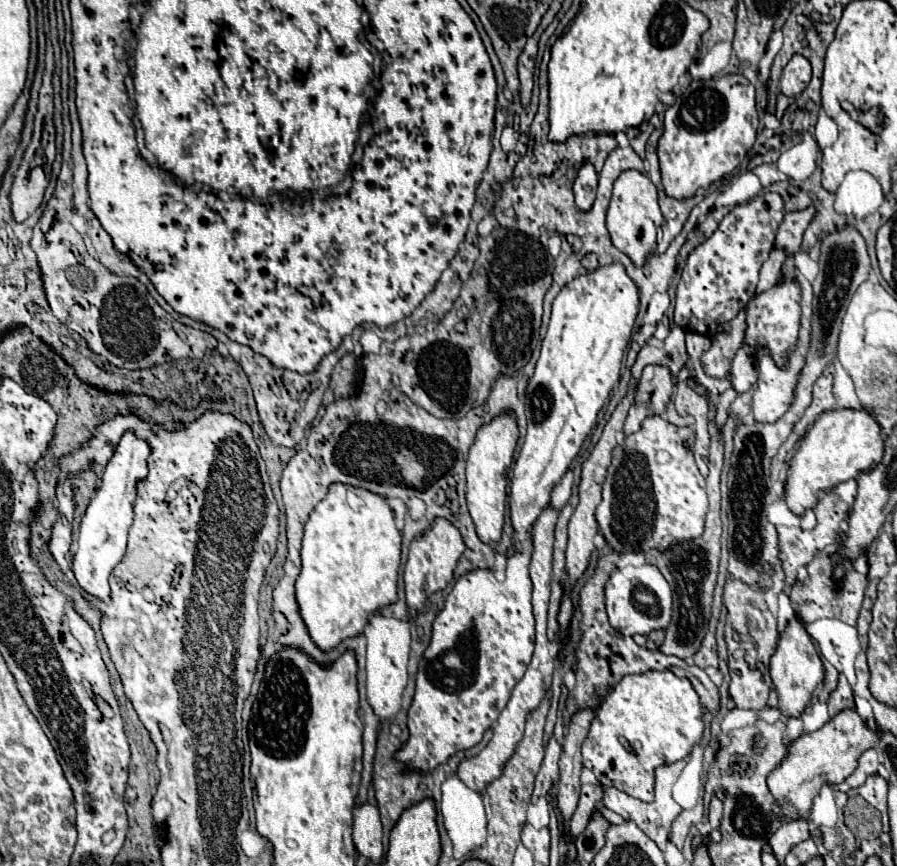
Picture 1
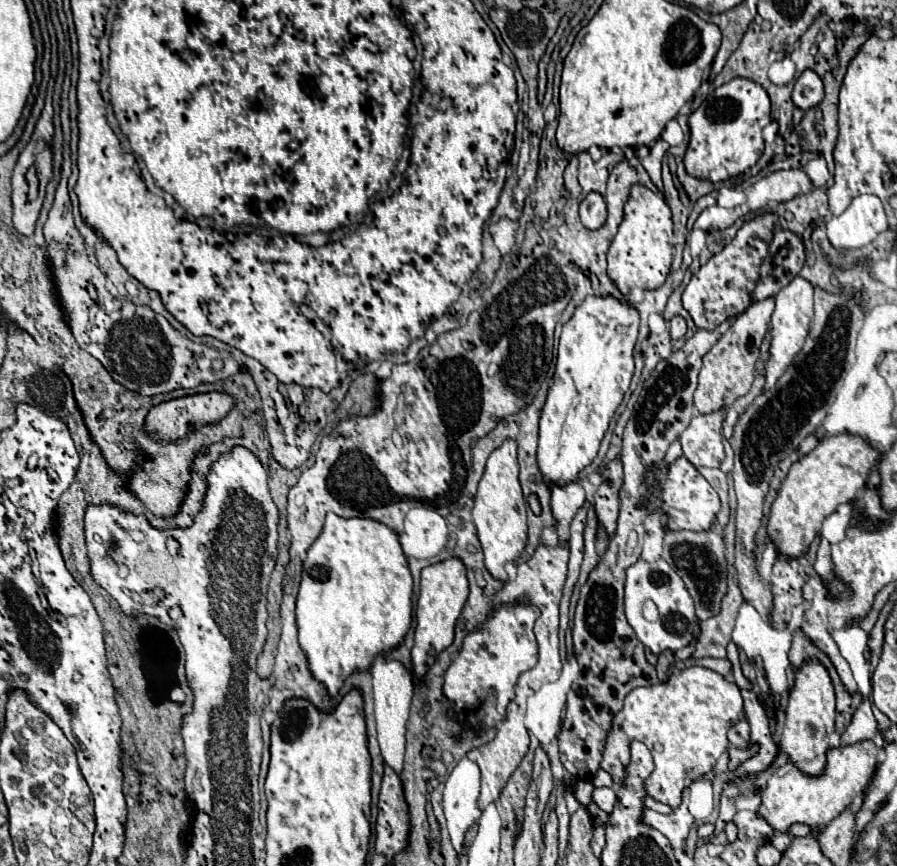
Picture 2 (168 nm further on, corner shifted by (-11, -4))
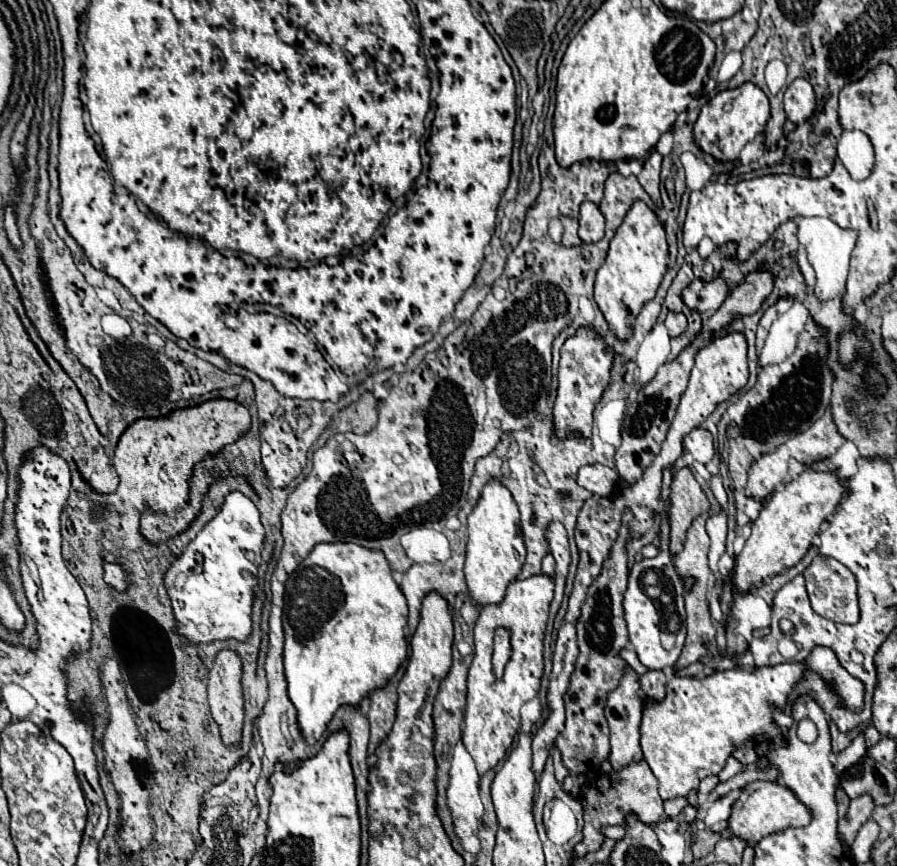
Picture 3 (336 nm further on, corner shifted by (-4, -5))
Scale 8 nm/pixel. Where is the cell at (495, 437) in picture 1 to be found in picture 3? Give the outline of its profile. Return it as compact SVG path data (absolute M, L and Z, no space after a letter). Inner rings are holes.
M489 479L483 487L481 497L475 509L469 513L469 539L467 539L467 559L465 559L465 577L469 595L475 603L497 603L505 597L509 581L515 581L521 565L525 561L525 545L517 503L513 501L509 489L499 479Z

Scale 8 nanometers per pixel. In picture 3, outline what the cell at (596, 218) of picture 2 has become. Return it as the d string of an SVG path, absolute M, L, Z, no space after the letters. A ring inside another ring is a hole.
M585 201L579 209L579 237L585 243L599 241L605 233L605 219L599 211L599 207L591 201Z

